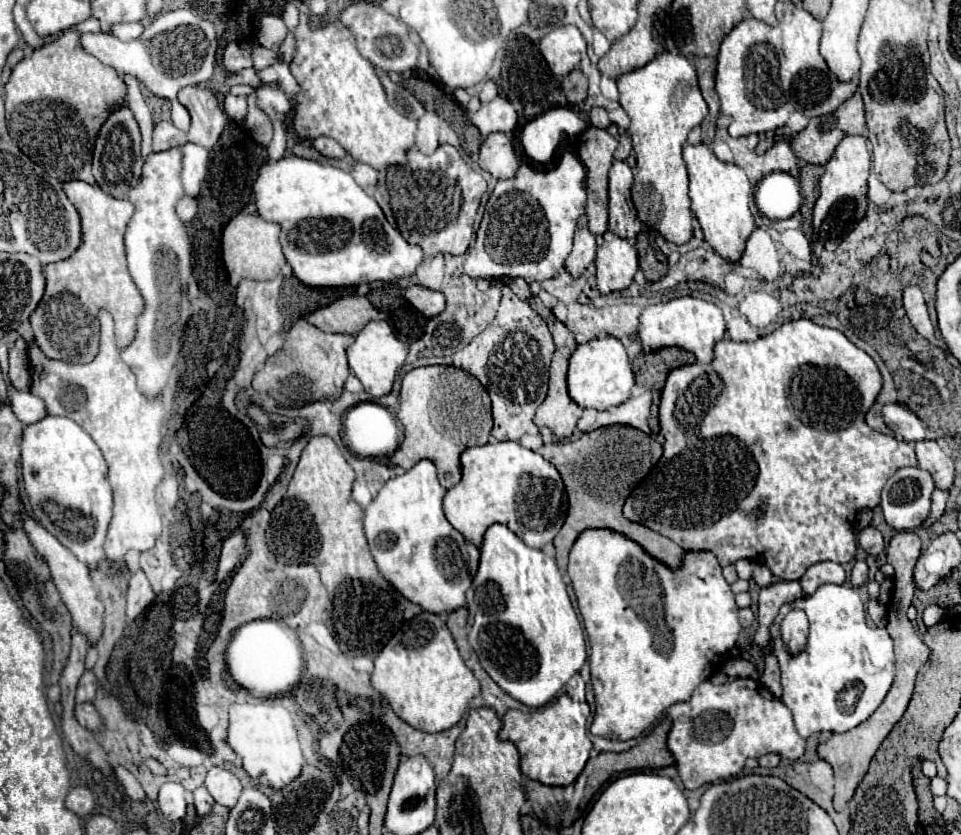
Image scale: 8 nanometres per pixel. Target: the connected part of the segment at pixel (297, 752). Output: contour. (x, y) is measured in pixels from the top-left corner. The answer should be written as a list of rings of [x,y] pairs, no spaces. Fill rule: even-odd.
[[[244,700],[230,706],[228,744],[242,758],[244,770],[264,786],[280,790],[300,776],[304,766],[302,750],[296,738],[296,728],[290,712],[270,700]]]

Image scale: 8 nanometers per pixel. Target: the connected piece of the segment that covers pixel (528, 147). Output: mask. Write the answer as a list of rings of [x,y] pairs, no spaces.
[[[552,108],[530,120],[522,132],[522,146],[536,162],[548,162],[562,134],[576,136],[586,130],[586,124],[570,108]]]

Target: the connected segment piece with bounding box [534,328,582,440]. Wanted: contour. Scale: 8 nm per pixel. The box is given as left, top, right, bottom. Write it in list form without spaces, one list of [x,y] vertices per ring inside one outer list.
[[[566,328],[566,332],[552,332],[554,336],[554,344],[556,344],[556,352],[554,352],[554,358],[552,358],[552,364],[550,364],[550,388],[548,388],[548,396],[546,400],[540,404],[540,408],[536,410],[536,416],[534,416],[534,422],[538,426],[546,426],[552,430],[552,434],[560,440],[564,438],[570,438],[580,416],[582,416],[582,408],[568,396],[568,388],[566,388],[566,372],[568,372],[568,360],[572,356],[572,352],[576,350],[576,340],[572,336],[572,332]]]

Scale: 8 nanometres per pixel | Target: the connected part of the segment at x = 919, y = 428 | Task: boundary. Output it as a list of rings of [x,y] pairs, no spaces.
[[[884,404],[882,418],[884,418],[886,426],[902,440],[906,440],[906,442],[924,440],[926,428],[924,428],[922,420],[912,410],[908,410],[904,404]]]

